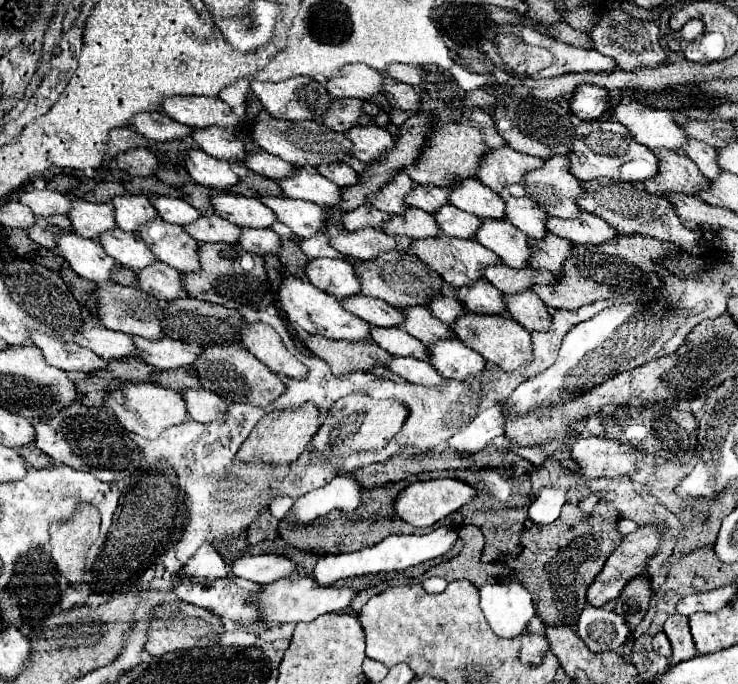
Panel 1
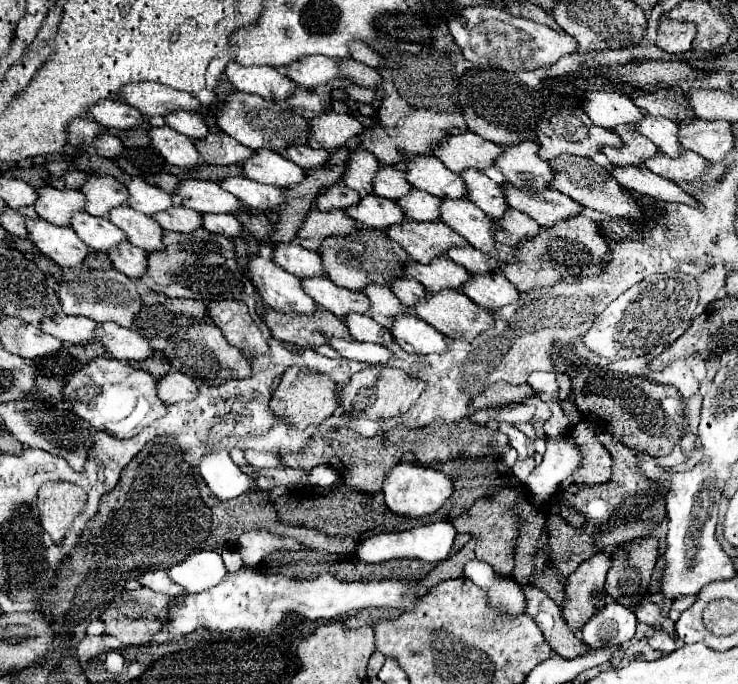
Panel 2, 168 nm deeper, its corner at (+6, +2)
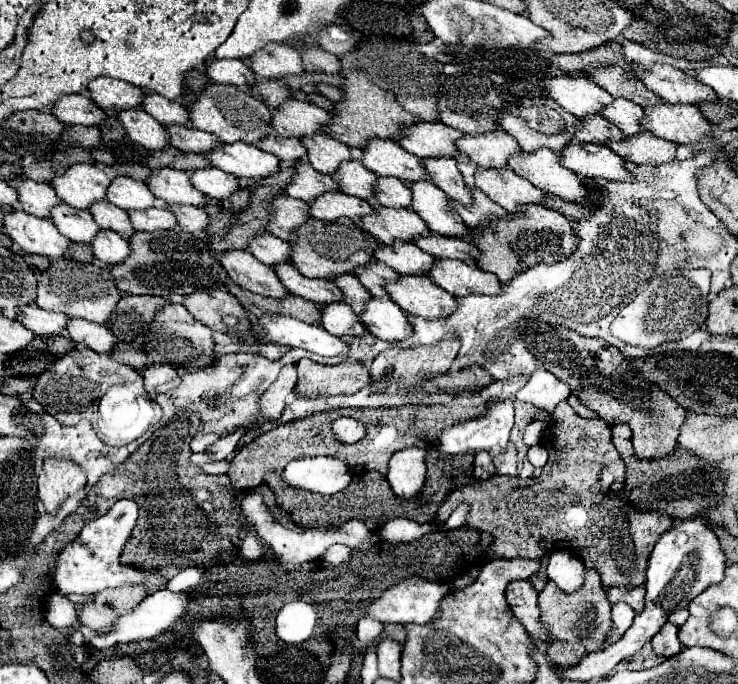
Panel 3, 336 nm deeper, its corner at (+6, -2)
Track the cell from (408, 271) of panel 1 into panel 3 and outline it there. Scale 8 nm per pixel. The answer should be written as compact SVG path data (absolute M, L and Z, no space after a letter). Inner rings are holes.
M313 219L305 229L297 229L297 243L293 241L293 265L305 275L305 277L317 277L317 279L327 279L335 281L339 275L351 275L355 269L369 265L375 259L375 251L379 249L379 241L367 233L359 221L319 221Z

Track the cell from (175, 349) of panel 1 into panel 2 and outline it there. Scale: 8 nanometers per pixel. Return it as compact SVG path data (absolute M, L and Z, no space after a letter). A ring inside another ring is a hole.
M99 323L97 339L103 343L107 353L119 361L143 361L153 355L153 347L139 333L119 327L117 323Z

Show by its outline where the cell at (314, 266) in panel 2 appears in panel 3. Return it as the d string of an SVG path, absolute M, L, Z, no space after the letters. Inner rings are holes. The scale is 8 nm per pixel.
M263 233L261 237L255 237L249 245L249 251L255 255L255 259L259 259L261 263L269 267L279 263L291 263L289 255L293 253L287 241L281 241L279 237L273 237L271 233Z

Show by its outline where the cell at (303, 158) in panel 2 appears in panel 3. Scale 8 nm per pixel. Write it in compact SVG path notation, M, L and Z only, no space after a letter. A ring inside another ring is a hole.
M281 135L267 137L265 141L261 141L259 149L269 151L269 153L273 153L275 157L279 157L281 161L291 161L291 163L307 157L307 151L305 151L305 147L301 145L301 141L299 141L299 139L293 139L293 137L291 137L291 139L285 139L285 137L281 137Z

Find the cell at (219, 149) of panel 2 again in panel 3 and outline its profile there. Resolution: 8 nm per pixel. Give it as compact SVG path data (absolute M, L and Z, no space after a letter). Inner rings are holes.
M173 125L173 129L167 129L169 135L173 137L173 147L187 151L187 153L209 153L217 147L223 145L223 141L219 137L215 137L213 133L205 133L205 131L197 131L193 127L189 129L177 129L177 125Z

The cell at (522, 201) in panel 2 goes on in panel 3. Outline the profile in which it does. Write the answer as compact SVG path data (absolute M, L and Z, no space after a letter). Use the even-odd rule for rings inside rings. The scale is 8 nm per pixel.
M481 169L475 185L507 213L519 215L523 205L545 205L547 193L531 185L511 169Z

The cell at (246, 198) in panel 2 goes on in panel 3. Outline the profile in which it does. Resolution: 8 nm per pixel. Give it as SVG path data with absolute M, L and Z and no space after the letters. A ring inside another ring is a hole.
M215 167L193 171L191 181L199 191L203 191L207 197L213 197L213 199L229 199L233 193L245 187L239 177L233 177Z

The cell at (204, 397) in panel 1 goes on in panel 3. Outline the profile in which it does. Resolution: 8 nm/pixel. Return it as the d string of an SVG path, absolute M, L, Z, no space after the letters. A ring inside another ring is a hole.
M153 363L143 369L143 377L145 377L145 387L151 395L161 395L181 385L179 373L169 365Z

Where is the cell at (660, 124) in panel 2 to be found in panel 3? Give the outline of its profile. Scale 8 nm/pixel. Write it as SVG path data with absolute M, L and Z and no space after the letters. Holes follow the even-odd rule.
M617 97L613 101L613 105L609 105L609 109L605 109L603 117L607 121L611 121L613 125L617 125L625 135L639 135L645 133L645 125L641 123L645 119L645 111L639 105L633 105L631 101L625 101L621 97Z

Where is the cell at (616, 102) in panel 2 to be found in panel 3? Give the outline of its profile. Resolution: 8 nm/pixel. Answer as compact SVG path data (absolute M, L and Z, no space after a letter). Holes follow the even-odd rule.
M551 77L541 81L541 87L545 87L549 97L575 117L599 115L613 103L613 95L587 77Z

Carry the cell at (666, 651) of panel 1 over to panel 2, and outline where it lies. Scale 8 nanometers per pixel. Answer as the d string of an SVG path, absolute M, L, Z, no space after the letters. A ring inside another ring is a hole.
M657 629L651 639L649 639L649 645L653 649L659 649L663 653L673 653L677 649L677 643L675 643L675 637L671 637L669 633L665 633L663 629Z

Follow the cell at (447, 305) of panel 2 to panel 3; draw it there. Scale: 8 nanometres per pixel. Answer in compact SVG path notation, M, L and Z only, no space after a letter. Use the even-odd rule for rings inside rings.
M401 277L401 281L389 283L385 289L403 311L423 319L449 317L457 309L455 297L429 277Z

